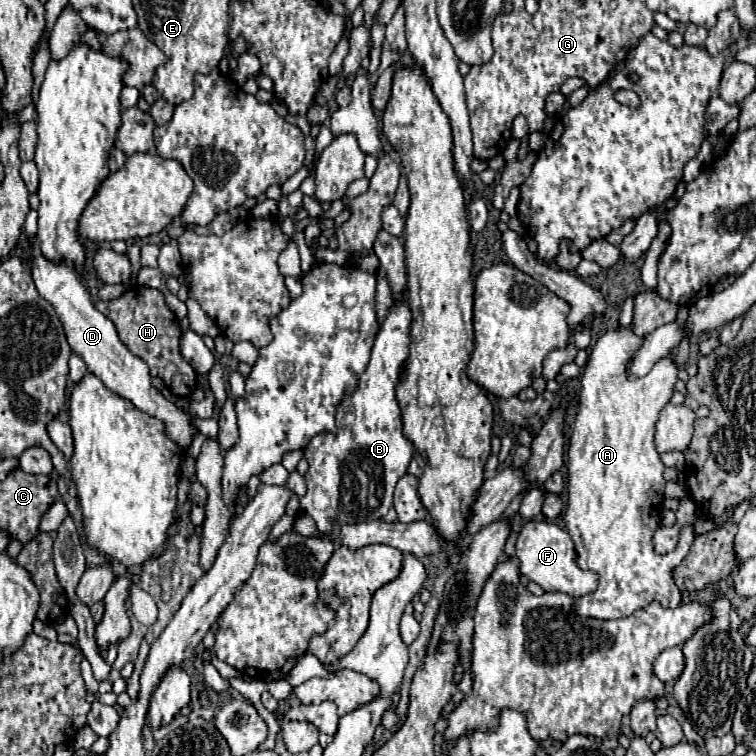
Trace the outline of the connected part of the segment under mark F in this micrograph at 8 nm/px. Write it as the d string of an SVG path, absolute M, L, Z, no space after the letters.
M527 521L517 537L517 557L521 561L519 571L529 581L535 581L545 591L561 591L573 597L583 597L591 591L595 591L595 585L599 583L599 575L591 571L583 571L577 565L577 553L573 539L567 531L559 529L555 523L547 521Z

